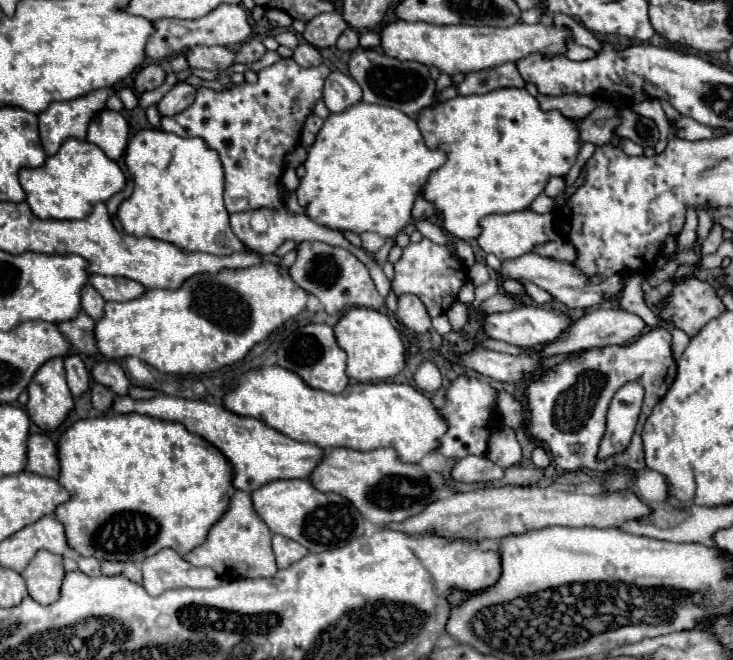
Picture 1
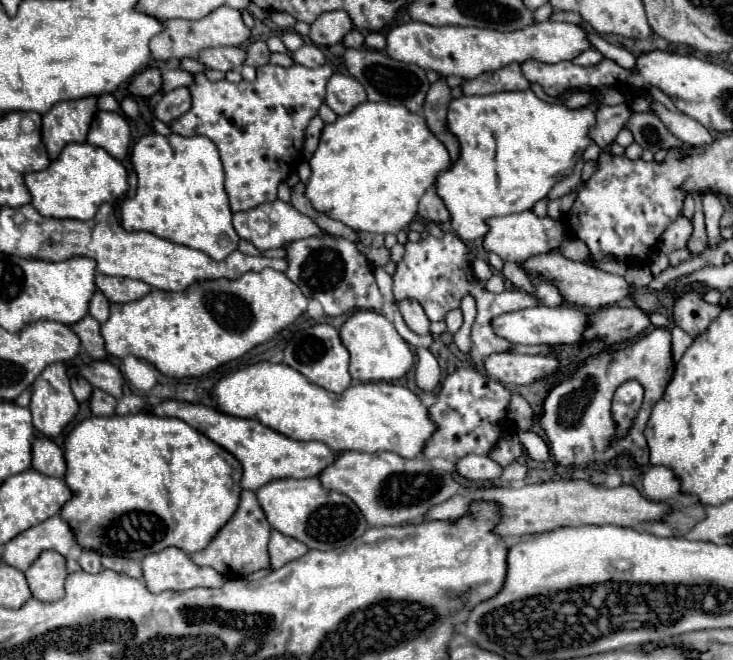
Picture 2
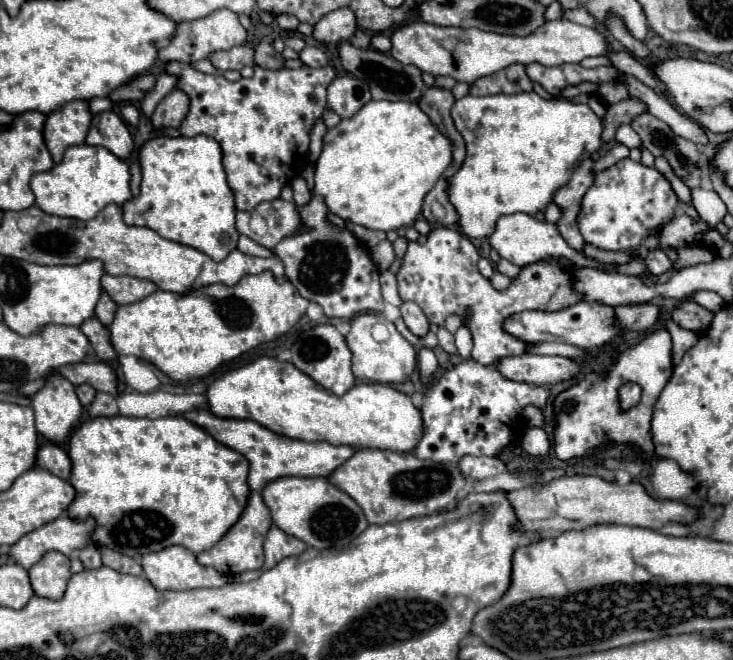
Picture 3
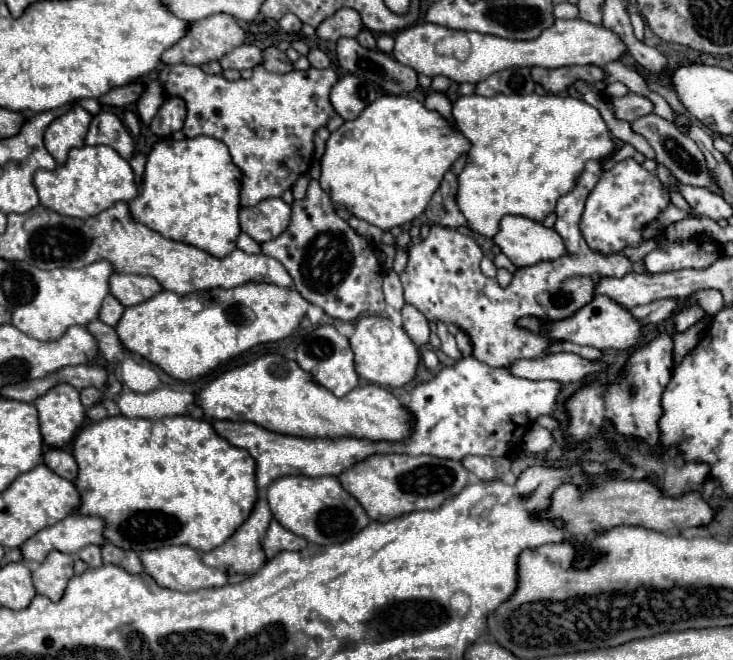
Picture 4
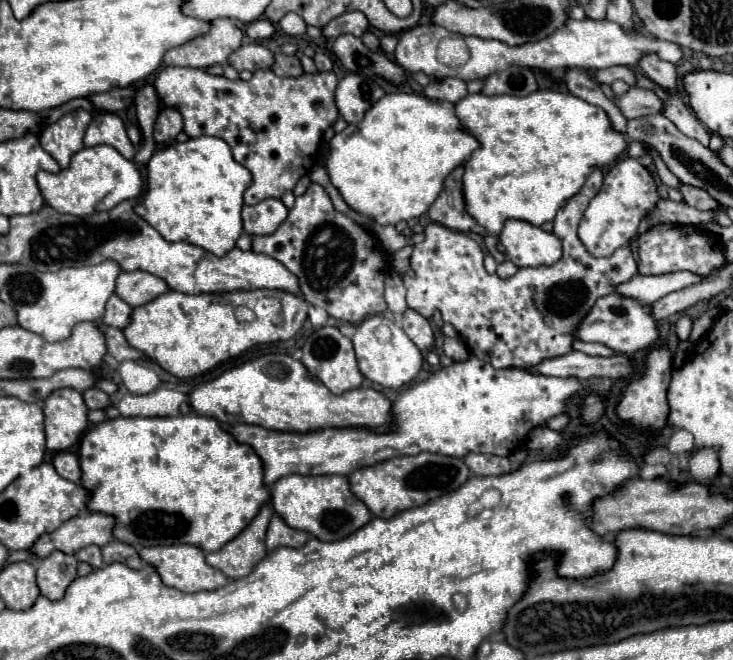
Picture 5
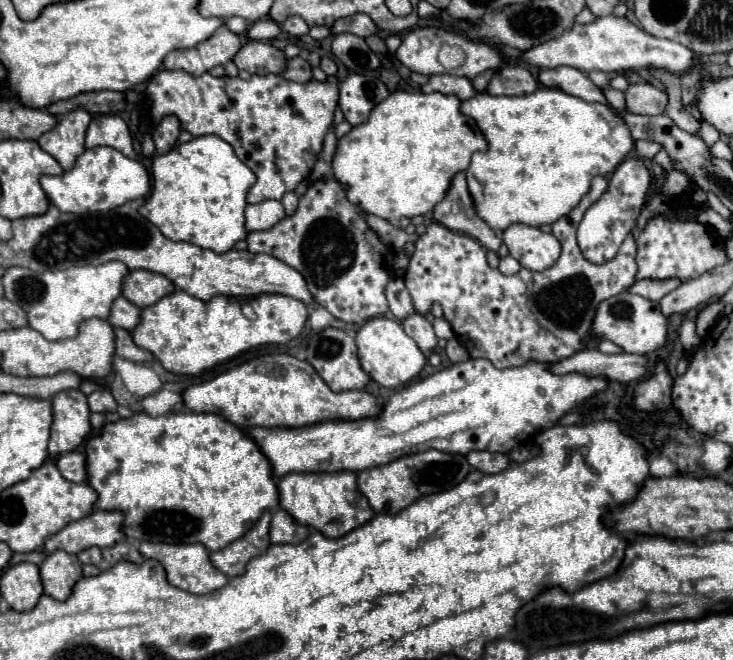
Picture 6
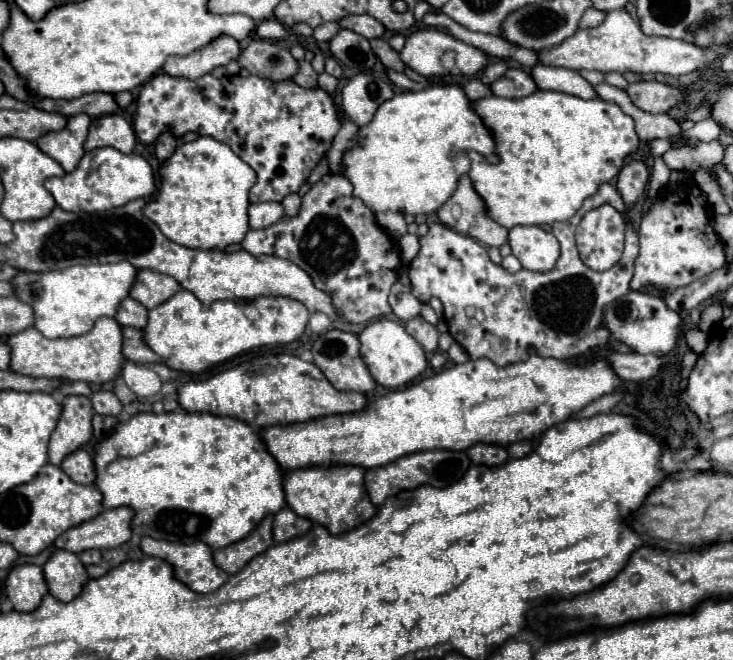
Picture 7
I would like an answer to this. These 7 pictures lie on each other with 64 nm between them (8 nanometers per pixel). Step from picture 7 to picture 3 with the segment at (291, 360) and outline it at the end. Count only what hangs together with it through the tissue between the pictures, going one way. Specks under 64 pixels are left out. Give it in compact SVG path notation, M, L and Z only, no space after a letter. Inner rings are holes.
M262 356L248 366L226 372L208 386L206 398L210 412L218 418L254 420L276 434L288 434L288 438L308 438L308 442L324 438L324 442L352 442L352 446L360 448L394 450L404 454L412 452L416 438L420 438L420 410L416 410L404 392L398 392L386 384L356 384L344 396L336 396L300 372L292 362L280 362L272 356Z

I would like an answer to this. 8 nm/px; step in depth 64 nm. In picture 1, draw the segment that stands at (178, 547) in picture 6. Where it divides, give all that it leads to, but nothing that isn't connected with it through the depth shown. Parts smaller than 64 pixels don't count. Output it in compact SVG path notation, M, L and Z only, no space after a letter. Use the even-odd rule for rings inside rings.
M164 548L142 562L144 588L152 596L160 596L170 588L216 588L222 578L212 568L196 568L172 548Z

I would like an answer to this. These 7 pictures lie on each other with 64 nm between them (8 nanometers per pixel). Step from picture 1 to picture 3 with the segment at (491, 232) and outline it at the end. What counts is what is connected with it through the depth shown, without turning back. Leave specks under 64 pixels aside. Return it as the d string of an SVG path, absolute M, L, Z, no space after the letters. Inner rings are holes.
M510 214L510 216L502 216L496 222L496 230L490 236L490 246L494 250L498 250L498 254L506 260L510 260L516 266L528 266L540 260L548 260L548 258L568 258L572 264L576 266L590 266L592 262L588 262L580 252L572 250L564 238L560 236L556 224L548 224L548 222L540 222L534 216L528 214ZM632 260L632 262L624 264L624 266L620 266L618 272L624 272L624 274L636 274L636 276L644 276L644 274L648 274L648 272L646 272L646 264L644 264L644 260Z

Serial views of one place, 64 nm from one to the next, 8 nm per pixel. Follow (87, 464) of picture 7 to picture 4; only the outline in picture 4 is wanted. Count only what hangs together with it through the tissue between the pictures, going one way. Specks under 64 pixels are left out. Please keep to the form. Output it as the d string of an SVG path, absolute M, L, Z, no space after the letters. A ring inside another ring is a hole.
M50 448L46 454L44 454L44 464L48 468L52 468L58 476L74 482L76 476L78 476L78 466L76 466L76 460L72 456L72 452L68 450L62 450L62 448Z

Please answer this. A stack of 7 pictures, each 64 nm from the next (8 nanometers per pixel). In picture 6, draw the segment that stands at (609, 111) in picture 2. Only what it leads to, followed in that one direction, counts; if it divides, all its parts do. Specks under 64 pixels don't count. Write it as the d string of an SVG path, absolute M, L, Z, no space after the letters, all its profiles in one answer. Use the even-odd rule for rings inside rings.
M648 82L630 84L626 90L626 106L636 114L662 114L668 104L666 98L664 90Z

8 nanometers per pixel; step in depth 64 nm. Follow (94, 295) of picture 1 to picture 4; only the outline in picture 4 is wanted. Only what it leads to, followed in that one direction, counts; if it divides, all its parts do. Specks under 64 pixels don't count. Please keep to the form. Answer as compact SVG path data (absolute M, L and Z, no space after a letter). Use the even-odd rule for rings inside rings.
M108 294L108 298L104 298L104 306L102 306L102 310L100 310L100 320L102 320L104 324L108 324L108 326L116 326L116 324L120 322L124 310L126 310L126 308L124 308L112 294Z

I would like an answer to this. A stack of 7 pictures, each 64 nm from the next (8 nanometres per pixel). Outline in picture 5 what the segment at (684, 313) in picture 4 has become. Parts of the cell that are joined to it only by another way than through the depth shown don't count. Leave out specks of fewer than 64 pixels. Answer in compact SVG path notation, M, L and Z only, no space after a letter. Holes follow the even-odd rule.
M682 316L682 318L676 322L676 332L678 332L678 338L680 338L682 342L684 342L684 340L688 340L690 330L692 330L692 318L690 318L690 316Z

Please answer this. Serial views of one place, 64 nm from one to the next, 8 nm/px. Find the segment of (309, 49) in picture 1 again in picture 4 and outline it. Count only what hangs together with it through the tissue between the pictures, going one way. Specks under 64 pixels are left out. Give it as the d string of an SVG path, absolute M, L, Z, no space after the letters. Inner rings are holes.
M310 50L308 60L314 68L328 68L330 66L330 58L322 50Z

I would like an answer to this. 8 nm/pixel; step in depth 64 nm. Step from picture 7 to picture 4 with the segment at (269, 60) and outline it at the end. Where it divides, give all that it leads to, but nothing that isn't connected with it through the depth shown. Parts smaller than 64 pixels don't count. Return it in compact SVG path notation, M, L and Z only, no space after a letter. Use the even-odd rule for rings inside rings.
M242 44L232 54L226 54L220 64L222 68L234 68L234 70L244 70L244 68L254 68L264 62L264 54L258 46L252 44Z

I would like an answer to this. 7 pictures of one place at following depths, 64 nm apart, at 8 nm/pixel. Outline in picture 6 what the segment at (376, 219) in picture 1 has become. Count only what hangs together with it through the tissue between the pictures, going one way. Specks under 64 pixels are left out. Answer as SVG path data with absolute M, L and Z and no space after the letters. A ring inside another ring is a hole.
M404 90L380 102L368 122L338 142L332 168L336 180L346 186L348 200L388 222L430 212L446 196L452 178L468 168L470 156L488 150L480 128L462 114L460 104L454 94Z

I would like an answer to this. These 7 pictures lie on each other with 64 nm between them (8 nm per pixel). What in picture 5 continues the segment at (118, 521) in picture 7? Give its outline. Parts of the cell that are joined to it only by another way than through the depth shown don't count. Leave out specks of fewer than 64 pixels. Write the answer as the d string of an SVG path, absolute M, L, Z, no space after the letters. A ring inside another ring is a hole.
M82 512L80 516L64 522L54 532L40 536L40 540L32 546L32 552L40 558L46 558L54 550L60 550L64 554L76 554L90 544L104 546L114 540L114 522L114 516L102 512Z

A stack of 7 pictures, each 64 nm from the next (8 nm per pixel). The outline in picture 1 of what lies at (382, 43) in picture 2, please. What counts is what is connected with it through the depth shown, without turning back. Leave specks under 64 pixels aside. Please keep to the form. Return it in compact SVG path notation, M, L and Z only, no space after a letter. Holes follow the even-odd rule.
M374 30L362 32L360 34L360 46L362 48L378 48L380 46L380 34L374 32Z

